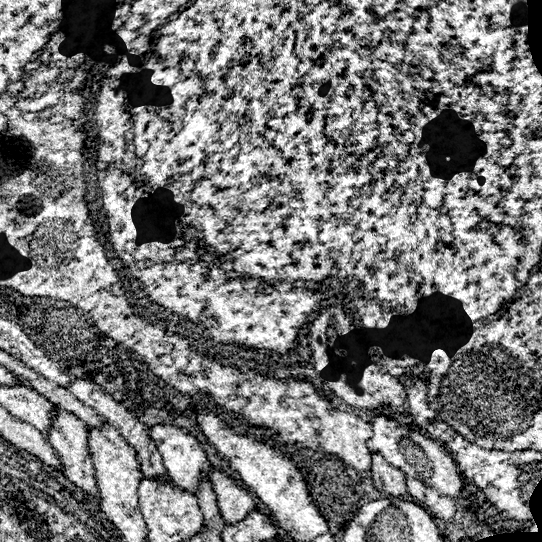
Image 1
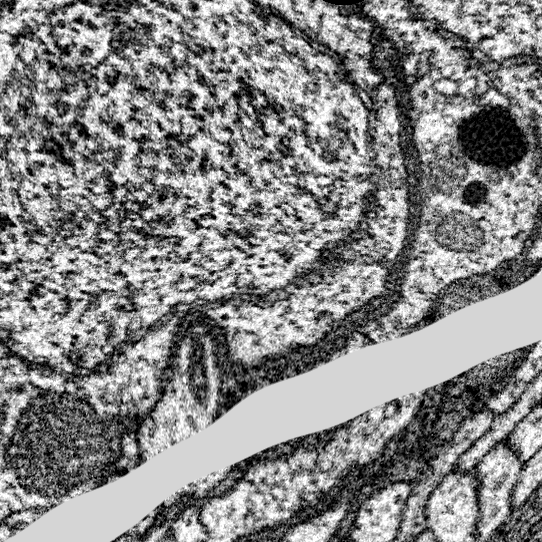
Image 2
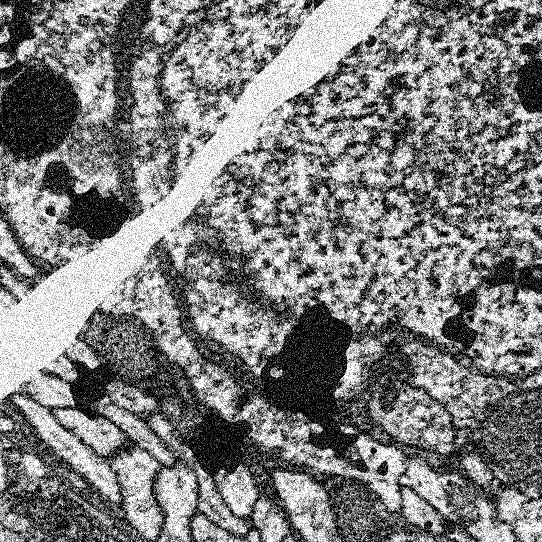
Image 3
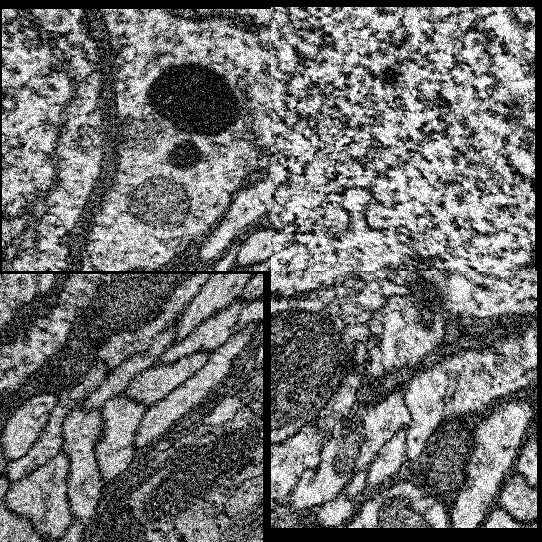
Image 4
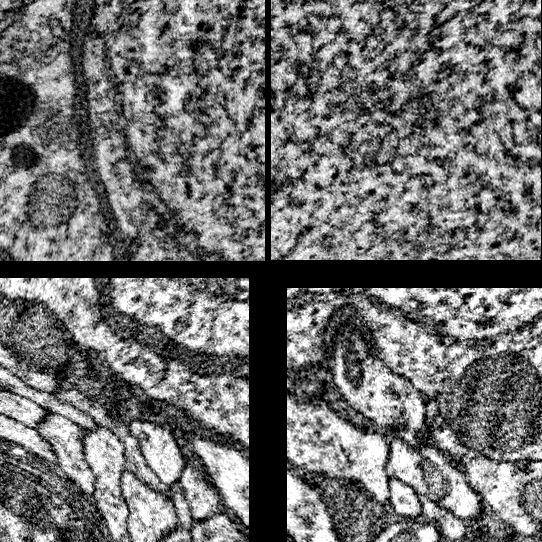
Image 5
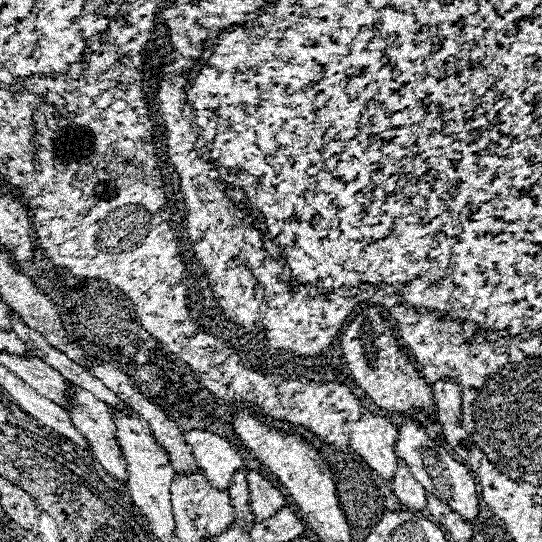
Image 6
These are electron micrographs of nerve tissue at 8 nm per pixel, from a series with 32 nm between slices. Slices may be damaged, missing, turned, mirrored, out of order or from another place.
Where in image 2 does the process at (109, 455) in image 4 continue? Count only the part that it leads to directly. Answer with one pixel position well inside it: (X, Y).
(500, 469)

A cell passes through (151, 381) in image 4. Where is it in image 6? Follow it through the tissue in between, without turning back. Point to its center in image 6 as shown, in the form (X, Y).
(46, 382)

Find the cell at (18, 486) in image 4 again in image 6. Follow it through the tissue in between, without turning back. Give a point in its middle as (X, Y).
(197, 508)

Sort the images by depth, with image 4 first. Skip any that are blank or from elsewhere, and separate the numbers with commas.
4, 3, 5, 2, 1, 6

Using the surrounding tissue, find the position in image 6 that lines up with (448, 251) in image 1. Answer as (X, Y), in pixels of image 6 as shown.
(494, 270)

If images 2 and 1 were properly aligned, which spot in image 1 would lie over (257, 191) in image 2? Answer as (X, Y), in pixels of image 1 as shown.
(259, 150)

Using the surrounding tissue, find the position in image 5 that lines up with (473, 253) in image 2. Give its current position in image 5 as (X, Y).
(40, 231)

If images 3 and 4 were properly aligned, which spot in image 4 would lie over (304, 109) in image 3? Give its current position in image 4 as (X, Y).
(486, 58)

